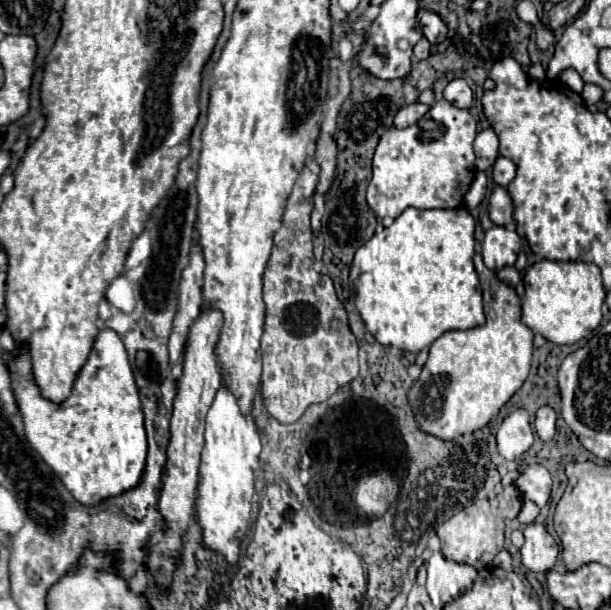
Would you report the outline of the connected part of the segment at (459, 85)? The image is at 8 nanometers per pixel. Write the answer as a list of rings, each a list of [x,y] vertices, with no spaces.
[[[451,80],[443,92],[443,96],[457,108],[471,108],[473,102],[473,90],[465,80]]]

